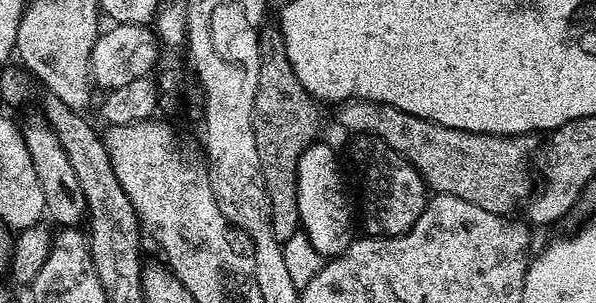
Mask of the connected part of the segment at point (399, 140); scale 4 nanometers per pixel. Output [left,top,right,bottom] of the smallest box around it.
[339,100,534,214]

